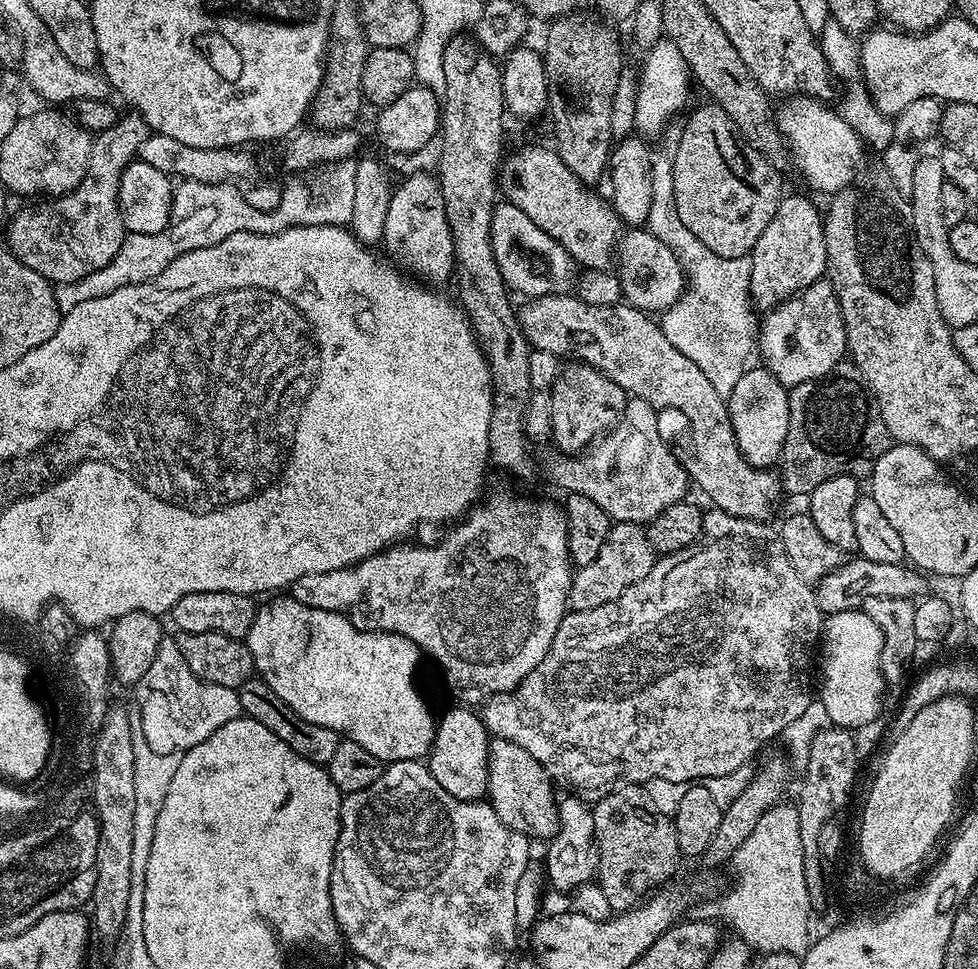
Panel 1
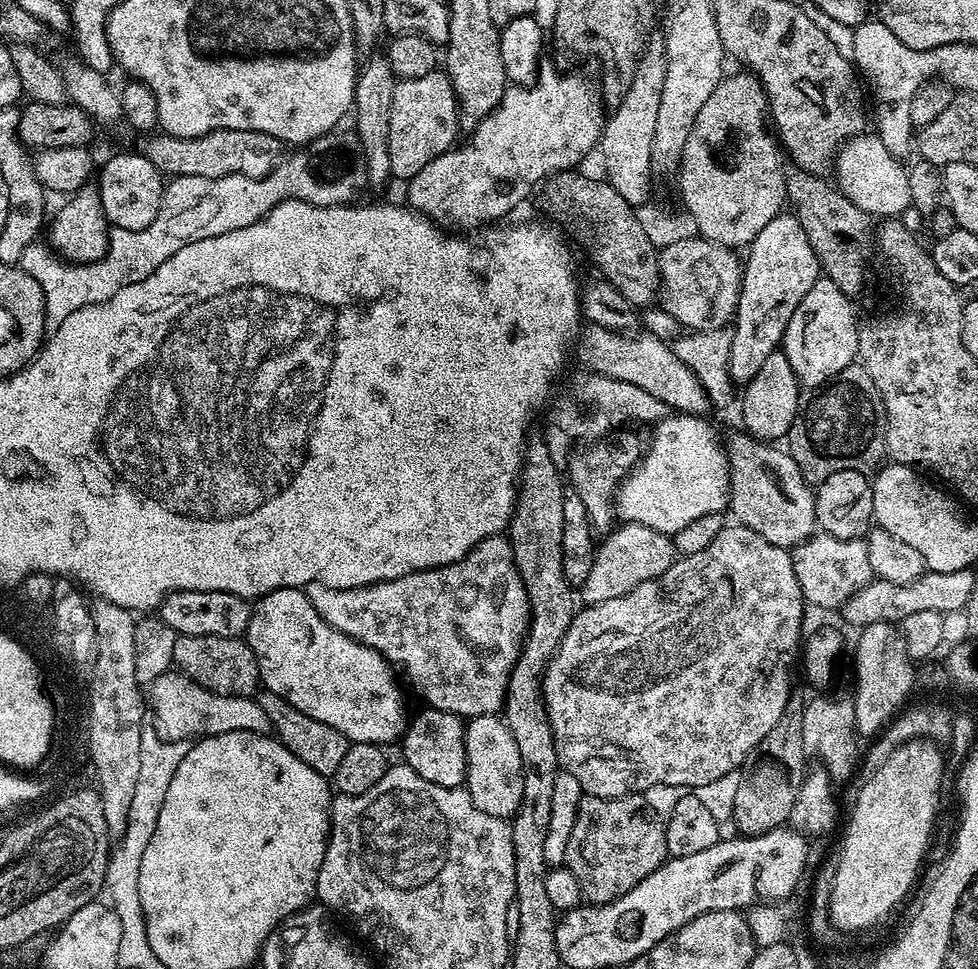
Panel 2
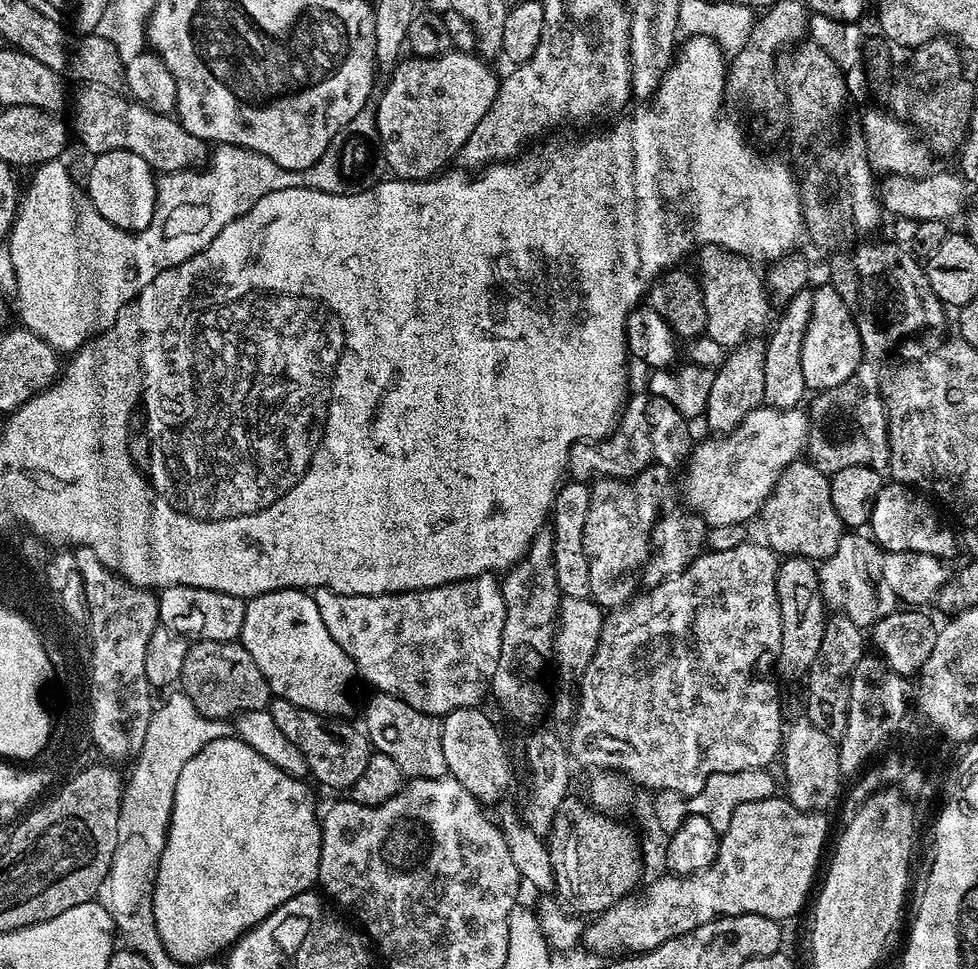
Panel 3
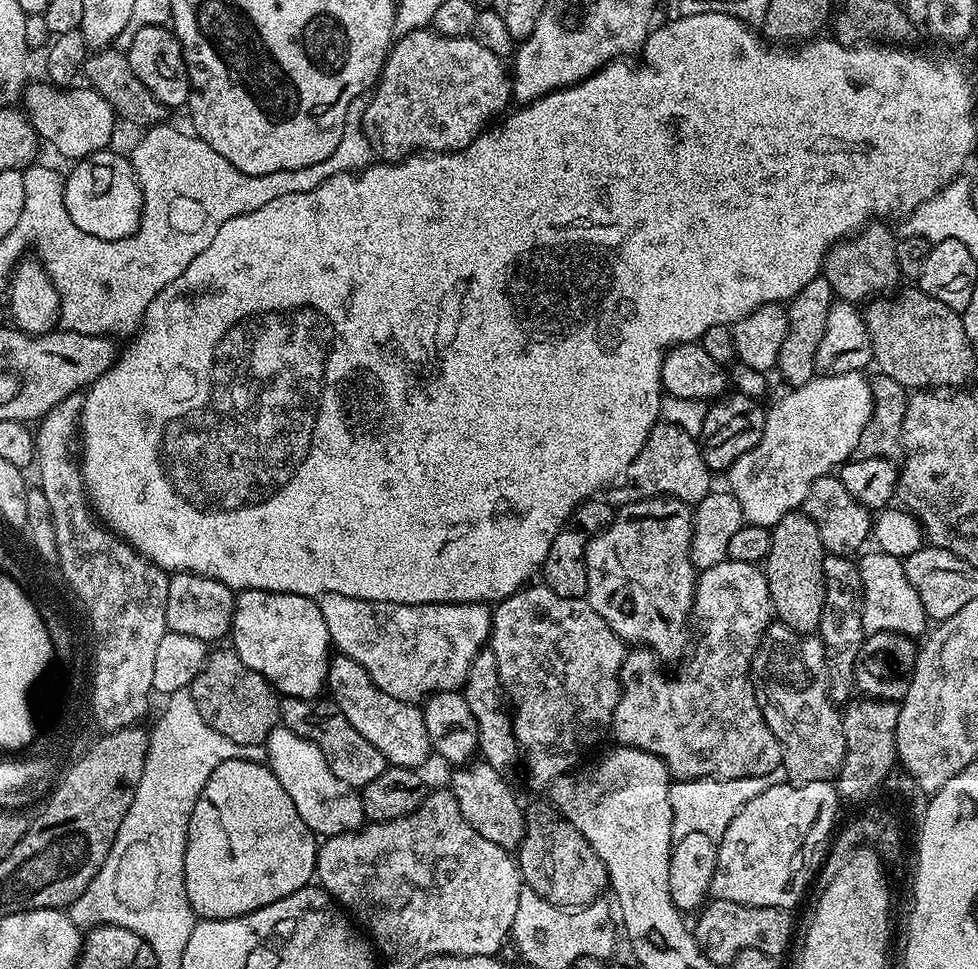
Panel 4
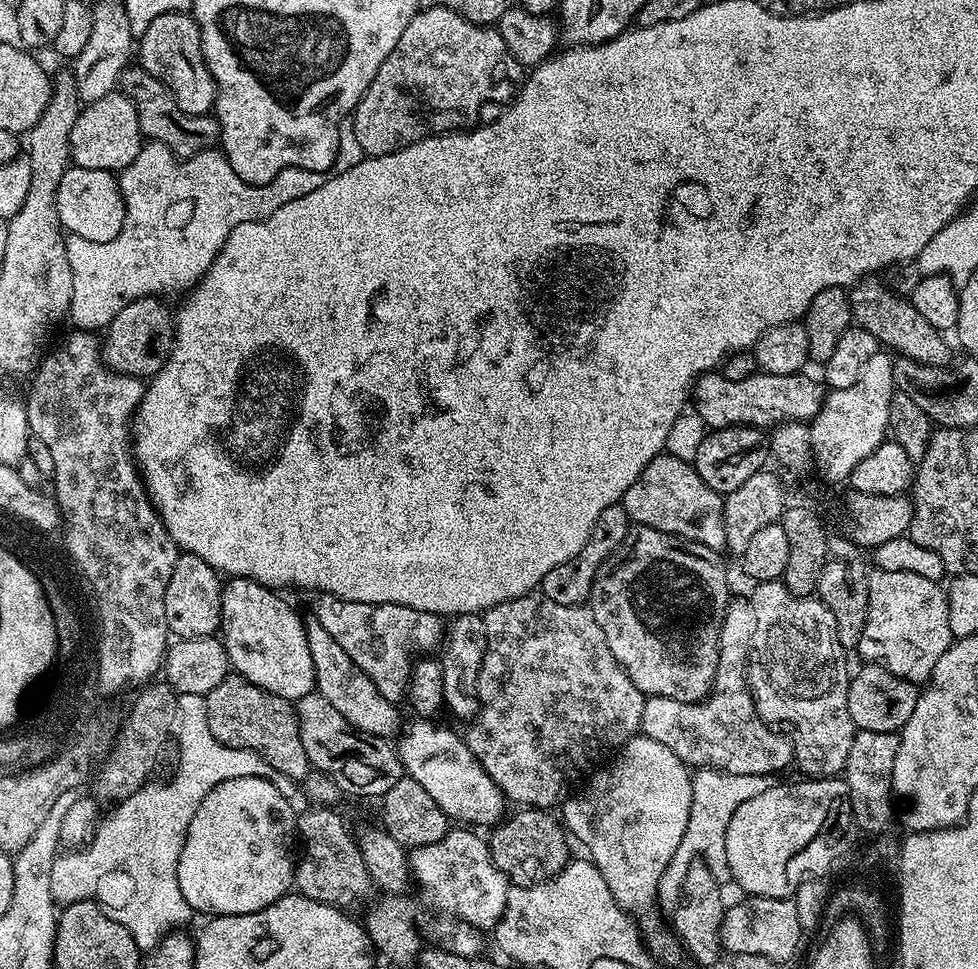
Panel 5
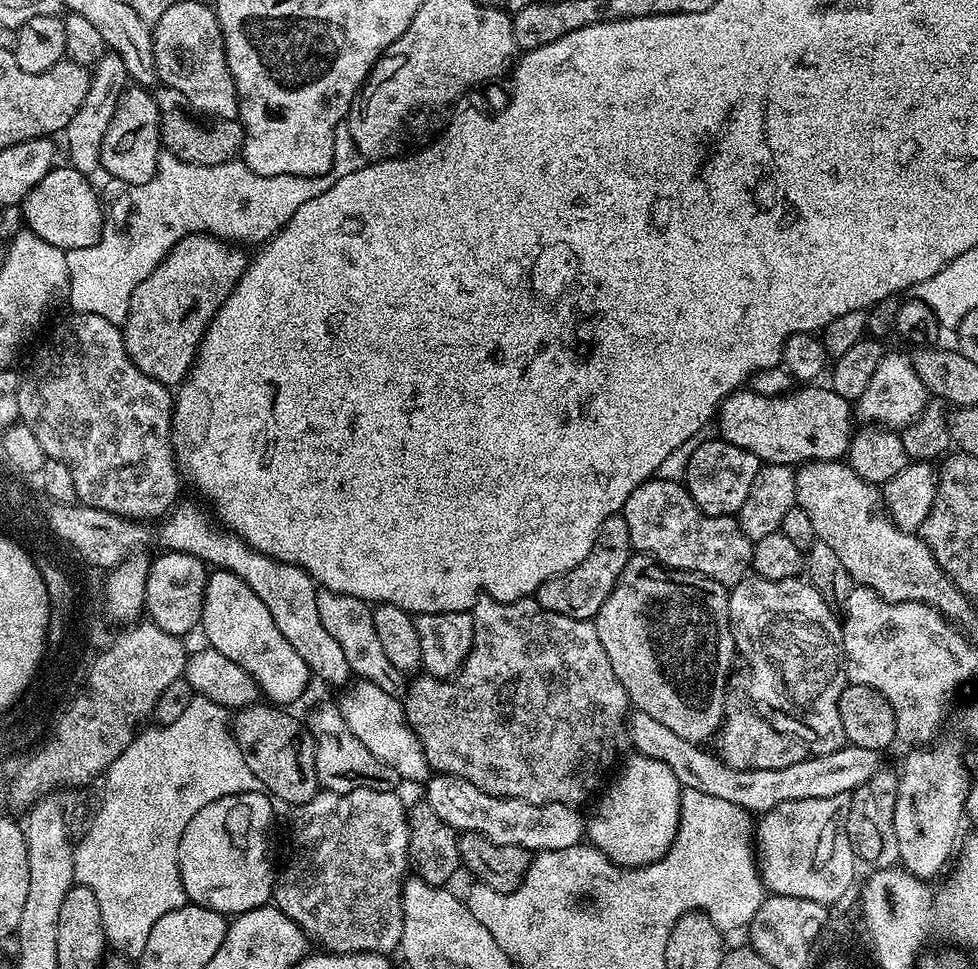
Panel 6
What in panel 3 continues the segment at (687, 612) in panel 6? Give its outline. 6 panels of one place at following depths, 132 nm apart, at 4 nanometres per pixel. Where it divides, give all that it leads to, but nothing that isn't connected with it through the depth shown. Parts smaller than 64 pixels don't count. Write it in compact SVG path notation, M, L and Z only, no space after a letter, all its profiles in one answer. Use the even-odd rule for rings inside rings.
M651 464L635 479L595 479L590 487L590 510L582 530L582 546L590 562L591 599L604 610L615 610L629 599L630 592L616 583L635 568L643 569L652 551L652 528L662 515L660 503L672 492L670 470Z

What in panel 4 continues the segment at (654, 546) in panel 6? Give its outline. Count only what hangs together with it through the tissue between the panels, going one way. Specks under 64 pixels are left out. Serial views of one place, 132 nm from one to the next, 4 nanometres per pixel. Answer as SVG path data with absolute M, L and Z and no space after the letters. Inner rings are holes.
M658 422L650 430L638 458L634 458L624 473L622 483L611 489L610 500L613 505L619 506L649 500L651 496L672 496L683 504L695 506L713 491L711 475L713 473L700 453L697 437L686 434L686 430L673 424Z

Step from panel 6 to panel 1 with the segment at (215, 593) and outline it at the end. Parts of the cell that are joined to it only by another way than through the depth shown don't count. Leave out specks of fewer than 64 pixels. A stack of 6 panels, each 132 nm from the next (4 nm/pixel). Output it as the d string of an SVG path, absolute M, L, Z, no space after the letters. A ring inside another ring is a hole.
M276 594L269 600L272 600L269 604L261 603L257 607L254 626L250 626L246 643L254 658L255 675L264 680L266 686L270 686L270 690L274 690L274 694L278 694L278 698L282 698L282 702L286 702L286 706L290 706L290 710L302 714L302 718L306 718L306 722L326 726L338 733L341 738L358 742L358 746L370 750L370 754L374 754L374 758L378 758L382 762L420 760L427 757L428 753L432 751L432 739L436 733L437 721L434 716L432 720L432 712L428 709L427 702L420 697L420 692L416 689L416 667L419 666L420 659L422 659L422 653L417 644L410 642L410 638L399 636L397 632L364 632L360 628L355 628L342 614L302 606L302 602L295 600L291 594Z

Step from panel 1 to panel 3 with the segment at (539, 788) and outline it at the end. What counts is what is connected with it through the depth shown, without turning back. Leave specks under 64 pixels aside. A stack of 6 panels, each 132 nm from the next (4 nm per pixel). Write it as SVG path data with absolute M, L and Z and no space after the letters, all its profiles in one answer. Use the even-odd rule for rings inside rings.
M483 707L456 708L448 713L442 720L442 752L446 754L446 764L452 779L462 782L466 790L481 805L495 805L503 801L508 792L508 787L512 784L512 760L508 757L508 748L504 745L504 736L496 729L496 724L483 712Z

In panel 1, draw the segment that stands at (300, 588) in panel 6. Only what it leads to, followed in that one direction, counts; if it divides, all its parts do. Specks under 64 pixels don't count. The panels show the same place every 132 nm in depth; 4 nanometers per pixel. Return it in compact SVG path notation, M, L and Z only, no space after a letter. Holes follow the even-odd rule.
M455 706L444 717L439 717L432 739L432 751L426 757L428 771L434 782L459 800L483 801L488 794L488 749L490 733L483 719L471 707Z

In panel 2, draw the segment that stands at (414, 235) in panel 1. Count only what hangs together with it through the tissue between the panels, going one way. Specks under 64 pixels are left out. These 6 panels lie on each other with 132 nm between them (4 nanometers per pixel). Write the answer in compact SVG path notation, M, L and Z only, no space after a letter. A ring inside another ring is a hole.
M541 63L536 83L509 87L500 105L476 125L471 133L472 144L461 143L434 158L434 162L426 162L426 166L422 166L422 170L418 170L418 174L414 174L411 180L407 181L407 207L444 226L449 226L448 224L454 223L455 220L464 220L467 216L476 220L480 215L484 215L486 219L492 220L488 222L499 221L496 220L500 212L496 209L495 188L500 180L500 172L512 172L513 198L526 199L532 184L539 185L546 177L561 170L575 169L576 163L591 148L593 151L599 145L605 119L606 105L597 85L595 88L584 76L560 76L554 65Z

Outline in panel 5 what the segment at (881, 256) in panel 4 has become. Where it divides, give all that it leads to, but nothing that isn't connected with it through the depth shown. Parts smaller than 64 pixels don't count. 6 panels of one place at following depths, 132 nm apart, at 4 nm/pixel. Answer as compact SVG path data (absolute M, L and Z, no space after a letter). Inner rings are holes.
M865 278L849 291L855 325L874 334L877 343L886 344L887 349L906 355L911 361L930 368L946 365L950 360L947 339L915 310L909 299L895 295L885 283L876 280L879 279Z

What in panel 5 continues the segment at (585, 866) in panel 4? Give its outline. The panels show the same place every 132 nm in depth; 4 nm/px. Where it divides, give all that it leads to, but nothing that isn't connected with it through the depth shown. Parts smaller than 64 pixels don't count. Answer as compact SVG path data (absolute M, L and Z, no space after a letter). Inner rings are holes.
M524 806L517 812L520 812L517 816L509 815L503 823L491 829L492 836L487 837L488 849L494 866L508 877L509 885L529 888L552 879L567 866L569 837L563 823L557 817L555 820L551 811Z

